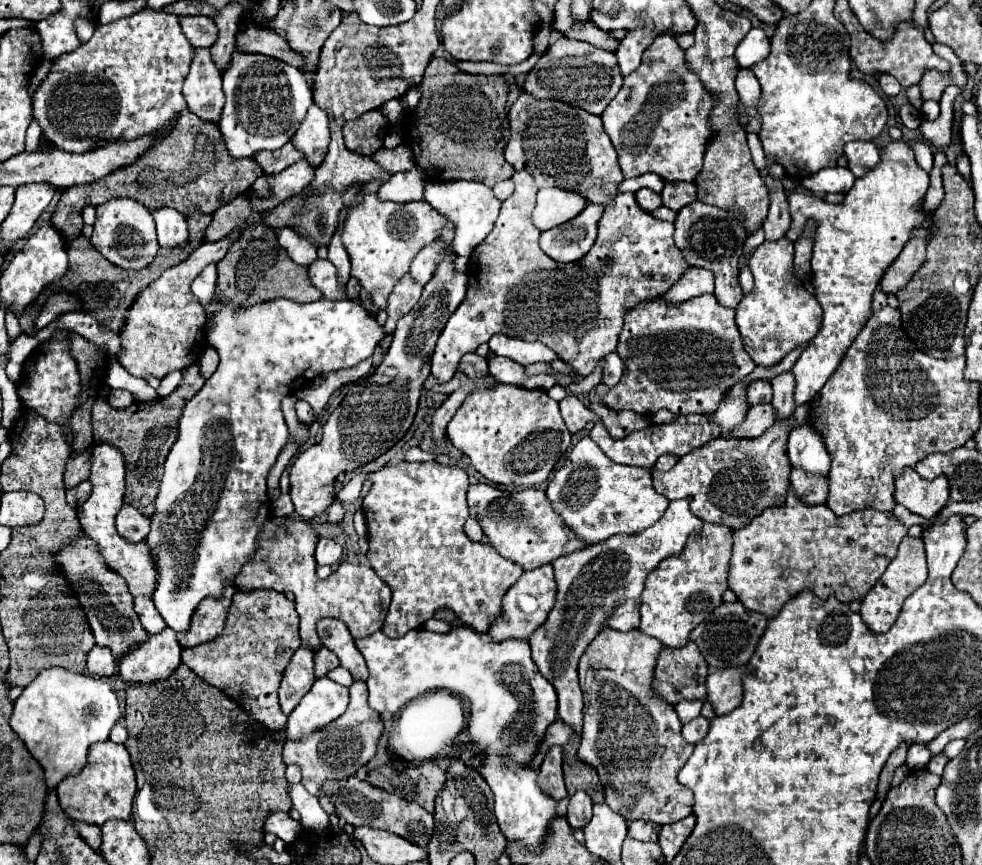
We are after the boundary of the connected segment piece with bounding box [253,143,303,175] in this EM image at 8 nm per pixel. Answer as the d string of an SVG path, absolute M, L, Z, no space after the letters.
M285 143L279 151L259 151L259 155L253 155L255 163L261 165L261 169L269 175L277 175L283 169L287 169L291 163L299 161L303 157L301 151L297 151L291 143Z

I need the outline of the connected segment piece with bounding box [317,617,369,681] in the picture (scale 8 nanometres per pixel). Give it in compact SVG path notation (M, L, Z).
M331 617L321 619L317 623L317 633L319 633L321 643L339 657L339 663L343 667L347 667L347 671L353 675L353 679L357 679L357 681L367 679L369 673L367 673L365 659L359 653L359 649L355 647L353 637L343 621L331 619Z

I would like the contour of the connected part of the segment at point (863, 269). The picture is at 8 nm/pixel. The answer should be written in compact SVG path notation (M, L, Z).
M891 141L885 147L879 147L879 151L881 161L873 167L873 171L867 171L863 177L855 179L855 187L847 191L843 203L819 203L819 197L797 191L791 191L787 197L791 227L785 237L789 241L797 241L803 235L809 219L815 219L817 223L815 273L811 283L823 309L819 333L809 341L793 365L793 375L797 379L797 405L811 401L825 385L829 375L839 367L845 351L859 335L859 327L863 327L865 319L869 319L873 313L871 297L881 275L901 253L911 229L925 223L931 237L933 223L929 221L929 215L921 211L921 203L929 187L929 175L917 167L913 151L903 141Z

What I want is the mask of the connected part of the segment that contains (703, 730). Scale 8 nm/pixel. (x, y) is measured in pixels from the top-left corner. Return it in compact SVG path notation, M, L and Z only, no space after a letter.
M703 715L691 719L689 723L683 725L683 737L689 743L697 743L699 739L703 739L707 735L707 731L709 731L709 721Z

